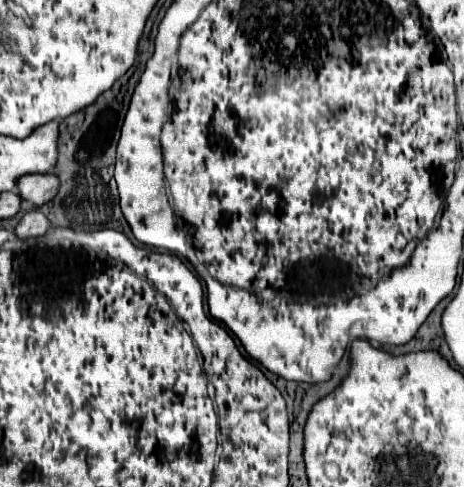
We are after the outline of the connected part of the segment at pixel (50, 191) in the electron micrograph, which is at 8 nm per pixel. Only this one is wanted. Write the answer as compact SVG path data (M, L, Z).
M34 173L18 179L18 193L22 195L22 199L32 201L36 207L54 199L54 195L58 193L58 187L60 187L60 181L52 173L42 173L42 175Z

